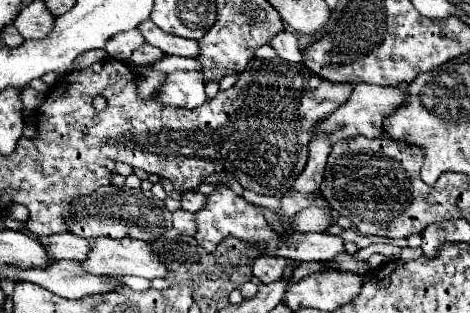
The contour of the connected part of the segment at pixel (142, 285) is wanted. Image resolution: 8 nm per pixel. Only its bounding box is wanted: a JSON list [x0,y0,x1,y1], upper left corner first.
[102,275,151,291]

